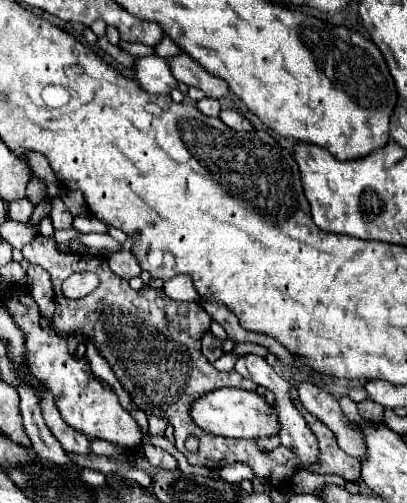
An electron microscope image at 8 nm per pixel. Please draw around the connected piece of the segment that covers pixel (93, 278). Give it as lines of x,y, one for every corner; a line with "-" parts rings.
73,273
69,279
63,281
63,295
69,299
83,297
97,287
99,279
95,273

